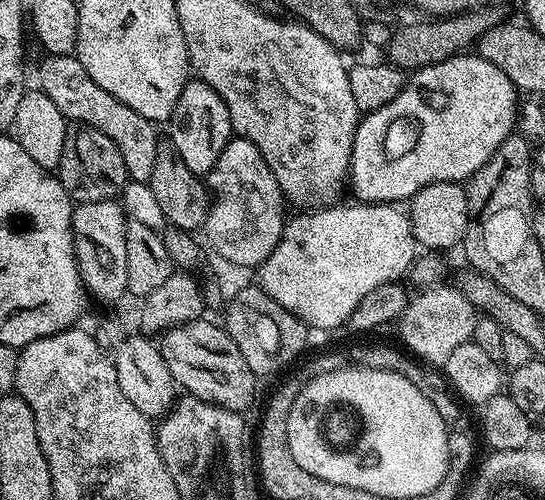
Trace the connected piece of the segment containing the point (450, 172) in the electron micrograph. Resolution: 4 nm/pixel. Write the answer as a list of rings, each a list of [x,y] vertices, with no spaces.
[[[457,54],[448,57],[447,60],[436,62],[434,65],[426,65],[423,68],[417,69],[407,79],[404,90],[400,90],[400,94],[396,94],[396,98],[392,98],[392,102],[388,102],[388,106],[380,106],[380,110],[372,110],[365,113],[359,119],[358,129],[352,142],[350,175],[348,177],[349,187],[354,187],[353,199],[355,201],[363,204],[406,202],[424,186],[432,186],[432,182],[452,182],[453,184],[457,184],[459,182],[469,181],[470,177],[476,174],[476,170],[480,170],[480,166],[484,166],[484,162],[488,162],[488,158],[492,158],[492,154],[496,154],[496,146],[500,146],[500,142],[504,142],[504,138],[512,135],[518,119],[518,110],[520,107],[520,99],[518,100],[518,98],[520,98],[520,92],[509,80],[507,74],[504,74],[498,66],[494,66],[492,62],[486,61],[484,57],[477,54],[468,55],[470,54]]]

